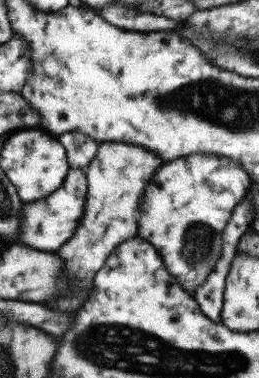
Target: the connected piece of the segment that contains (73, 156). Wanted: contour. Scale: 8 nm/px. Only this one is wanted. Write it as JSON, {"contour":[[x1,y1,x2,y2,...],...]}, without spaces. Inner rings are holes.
{"contour":[[74,130,61,133,57,140,64,147,70,168,85,168,97,151,97,144,81,131]]}

